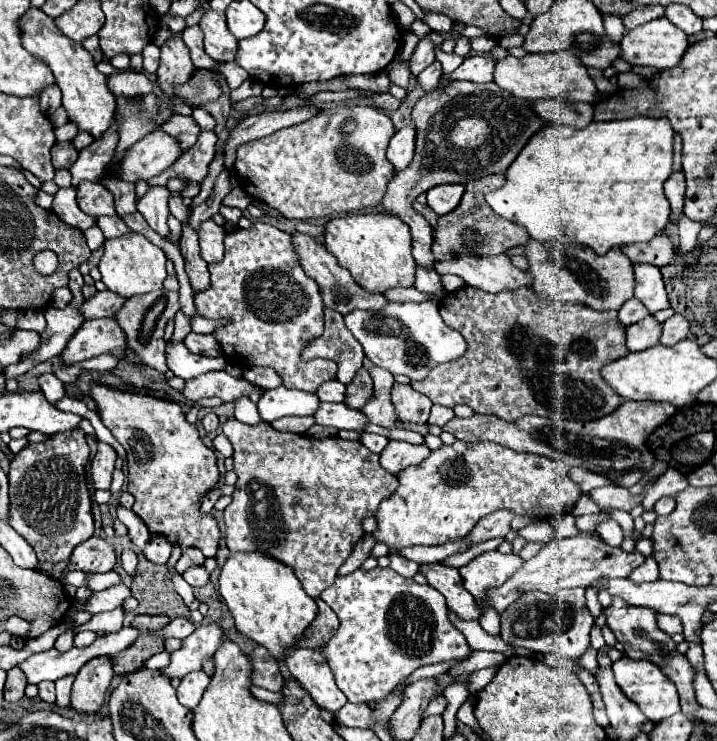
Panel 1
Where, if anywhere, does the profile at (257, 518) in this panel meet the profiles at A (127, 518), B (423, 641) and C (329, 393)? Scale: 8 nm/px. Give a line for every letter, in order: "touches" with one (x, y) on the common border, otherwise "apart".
A: apart
B: touches (328, 587)
C: apart

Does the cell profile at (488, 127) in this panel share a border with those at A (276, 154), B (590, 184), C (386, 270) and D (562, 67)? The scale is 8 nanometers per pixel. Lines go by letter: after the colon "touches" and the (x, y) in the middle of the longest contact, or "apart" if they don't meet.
A: touches (386, 187)
B: touches (524, 146)
C: touches (409, 231)
D: touches (511, 92)

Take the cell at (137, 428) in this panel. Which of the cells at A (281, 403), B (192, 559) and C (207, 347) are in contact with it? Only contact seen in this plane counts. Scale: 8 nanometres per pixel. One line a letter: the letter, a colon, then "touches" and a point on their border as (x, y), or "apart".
A: apart
B: touches (196, 548)
C: apart

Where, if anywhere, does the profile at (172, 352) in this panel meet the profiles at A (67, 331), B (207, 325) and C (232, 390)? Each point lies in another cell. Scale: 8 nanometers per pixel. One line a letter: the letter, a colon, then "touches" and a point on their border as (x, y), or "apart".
A: apart
B: apart
C: touches (204, 372)

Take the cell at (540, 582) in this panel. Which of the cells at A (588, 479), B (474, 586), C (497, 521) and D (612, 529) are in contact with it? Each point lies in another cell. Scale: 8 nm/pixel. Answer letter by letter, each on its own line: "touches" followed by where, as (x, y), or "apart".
A: apart
B: touches (503, 582)
C: apart
D: touches (604, 541)

